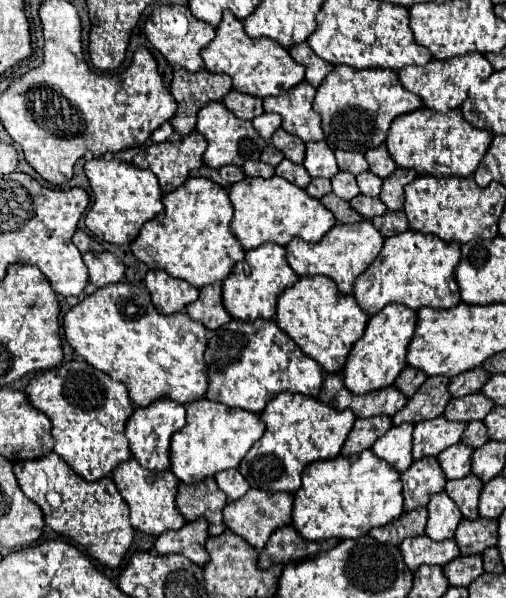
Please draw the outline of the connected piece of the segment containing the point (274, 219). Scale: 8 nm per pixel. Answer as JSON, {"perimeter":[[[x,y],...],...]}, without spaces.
{"perimeter":[[[280,176],[244,178],[228,188],[228,196],[234,206],[230,230],[244,246],[244,250],[256,248],[264,242],[286,246],[296,236],[308,242],[318,242],[336,224],[334,214],[328,208],[324,208],[320,200],[308,196],[302,188],[294,186],[292,182]]]}

